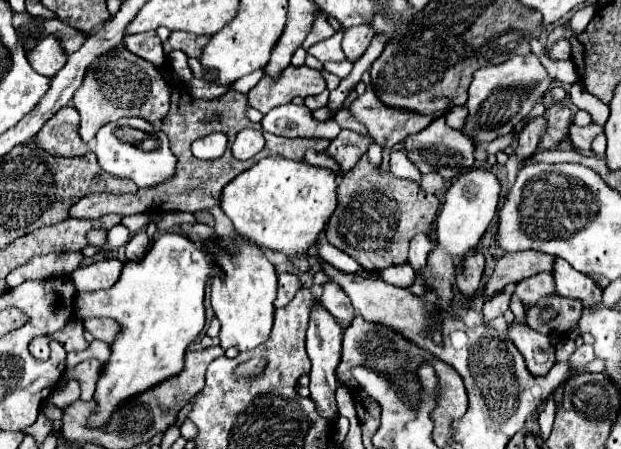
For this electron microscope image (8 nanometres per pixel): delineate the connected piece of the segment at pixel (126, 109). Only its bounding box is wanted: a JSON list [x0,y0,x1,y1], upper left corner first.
[73,49,169,143]

